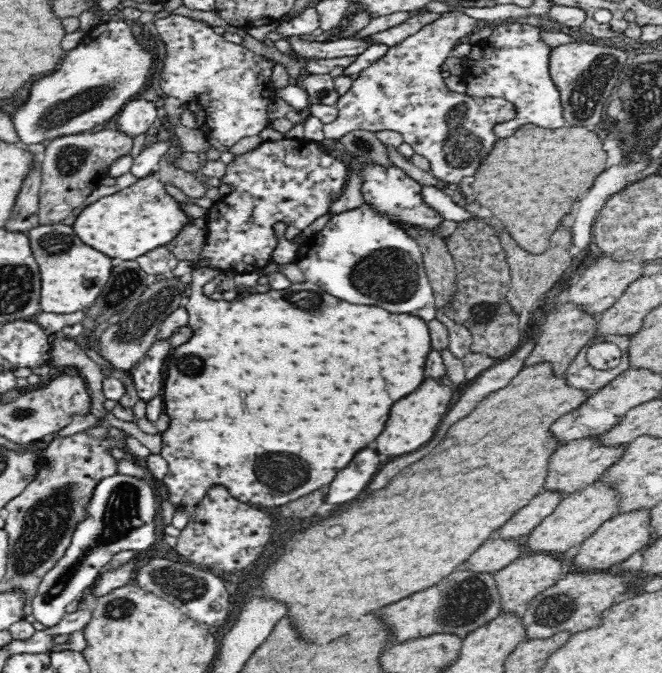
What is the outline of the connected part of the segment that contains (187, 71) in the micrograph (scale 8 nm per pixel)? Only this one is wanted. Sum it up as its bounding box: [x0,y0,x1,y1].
[153,15,278,148]

